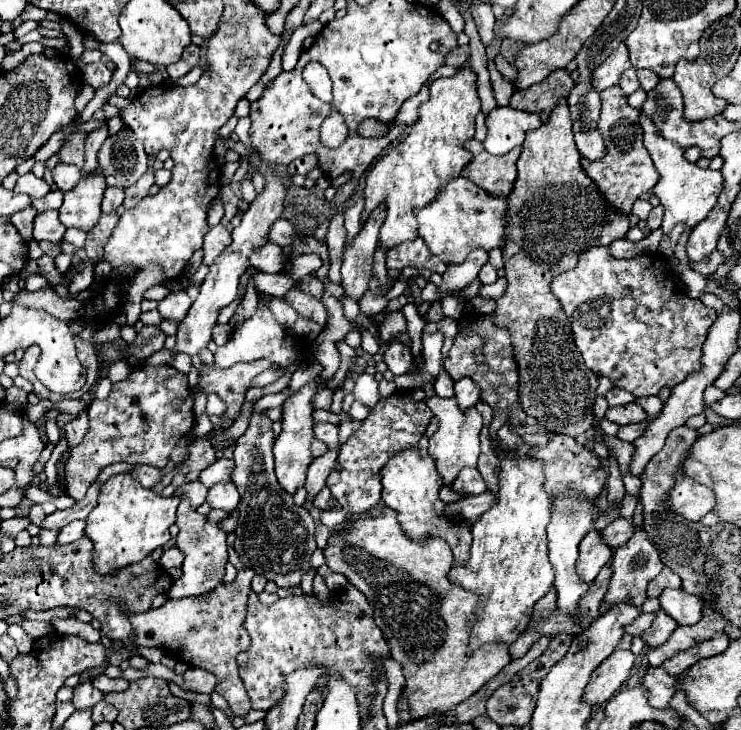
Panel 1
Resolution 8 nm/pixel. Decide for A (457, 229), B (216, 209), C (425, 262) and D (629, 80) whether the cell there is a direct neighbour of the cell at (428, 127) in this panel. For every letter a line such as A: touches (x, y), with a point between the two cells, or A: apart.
A: touches (430, 202)
B: apart
C: touches (402, 242)
D: apart

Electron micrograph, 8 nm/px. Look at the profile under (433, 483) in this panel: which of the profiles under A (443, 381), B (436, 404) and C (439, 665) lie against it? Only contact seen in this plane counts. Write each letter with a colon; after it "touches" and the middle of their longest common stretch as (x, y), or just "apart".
A: apart
B: touches (436, 468)
C: touches (402, 527)

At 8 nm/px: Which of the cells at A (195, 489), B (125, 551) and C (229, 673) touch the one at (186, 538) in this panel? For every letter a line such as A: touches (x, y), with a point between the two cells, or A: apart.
A: touches (189, 501)
B: touches (177, 508)
C: touches (194, 595)

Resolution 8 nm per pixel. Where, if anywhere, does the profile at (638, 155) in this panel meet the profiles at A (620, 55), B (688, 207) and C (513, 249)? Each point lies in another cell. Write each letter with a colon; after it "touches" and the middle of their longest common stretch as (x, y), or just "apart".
A: touches (608, 87)
B: touches (648, 152)
C: touches (600, 190)

